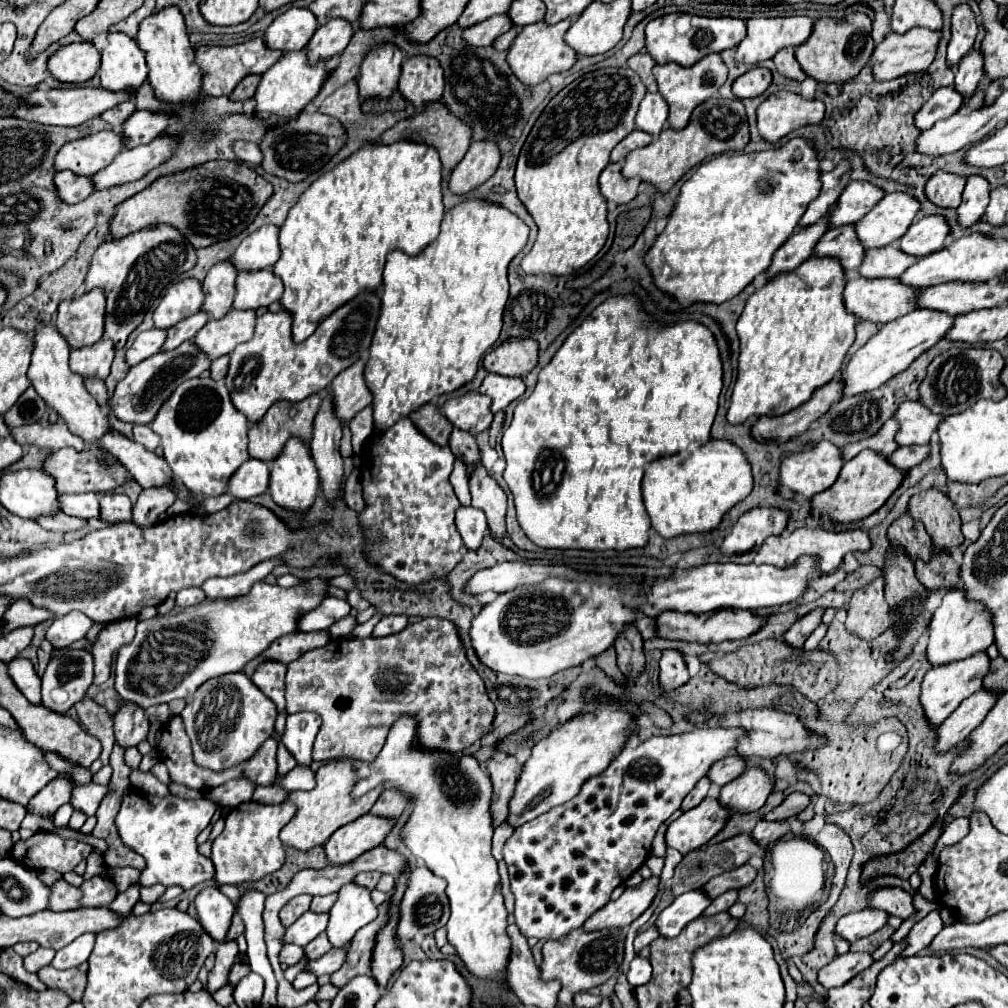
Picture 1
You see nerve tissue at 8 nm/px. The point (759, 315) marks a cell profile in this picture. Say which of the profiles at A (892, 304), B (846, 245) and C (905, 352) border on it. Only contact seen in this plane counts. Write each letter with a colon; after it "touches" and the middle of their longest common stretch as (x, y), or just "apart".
A: touches (843, 304)
B: touches (832, 257)
C: touches (842, 366)

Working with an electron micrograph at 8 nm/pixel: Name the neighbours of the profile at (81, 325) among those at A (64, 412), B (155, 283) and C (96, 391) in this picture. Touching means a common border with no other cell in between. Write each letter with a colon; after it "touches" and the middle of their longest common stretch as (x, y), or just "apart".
A: touches (61, 335)
B: touches (105, 305)
C: apart

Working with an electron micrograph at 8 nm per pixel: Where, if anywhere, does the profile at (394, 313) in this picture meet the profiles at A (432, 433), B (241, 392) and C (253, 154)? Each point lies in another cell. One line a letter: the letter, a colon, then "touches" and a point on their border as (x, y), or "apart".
A: touches (419, 409)
B: touches (375, 327)
C: apart

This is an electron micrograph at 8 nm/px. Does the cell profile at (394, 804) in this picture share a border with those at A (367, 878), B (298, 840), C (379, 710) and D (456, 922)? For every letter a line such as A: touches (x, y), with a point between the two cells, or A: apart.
A: apart
B: touches (376, 801)
C: apart
D: touches (401, 791)

